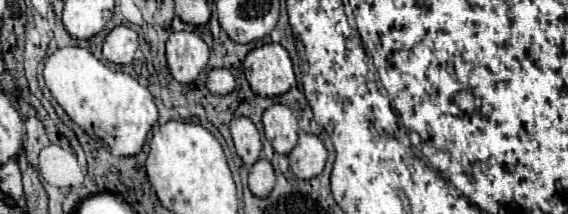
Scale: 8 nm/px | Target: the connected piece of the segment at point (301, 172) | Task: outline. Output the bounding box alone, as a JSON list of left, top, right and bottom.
[288,132,326,180]

